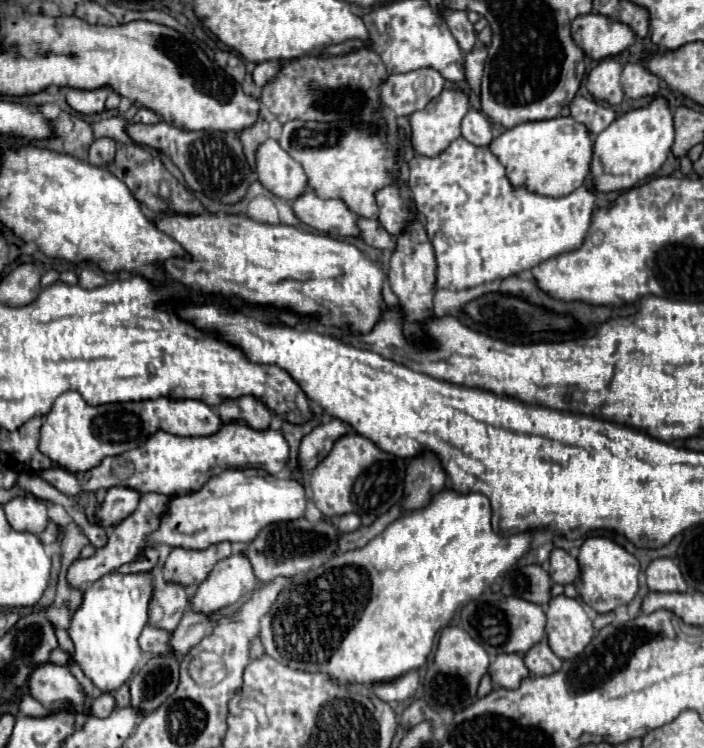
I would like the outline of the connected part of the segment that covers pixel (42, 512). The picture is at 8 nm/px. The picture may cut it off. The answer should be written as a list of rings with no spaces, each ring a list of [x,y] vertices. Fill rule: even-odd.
[[[34,496],[12,498],[8,504],[4,504],[4,512],[16,532],[40,534],[48,524],[46,504]]]

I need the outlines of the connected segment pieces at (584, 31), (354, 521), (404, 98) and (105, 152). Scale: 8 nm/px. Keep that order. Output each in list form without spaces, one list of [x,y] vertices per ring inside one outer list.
[[[584,14],[572,22],[572,38],[586,56],[604,60],[628,48],[636,34],[624,22],[600,14]]]
[[[356,514],[340,516],[340,522],[338,522],[340,532],[352,532],[352,530],[358,530],[358,528],[360,528],[360,518]]]
[[[434,68],[390,74],[380,84],[380,98],[396,116],[410,116],[416,110],[424,110],[444,90],[444,84],[446,80]]]
[[[98,138],[90,146],[88,162],[96,164],[98,168],[106,168],[114,160],[114,154],[116,154],[116,142],[110,138]]]

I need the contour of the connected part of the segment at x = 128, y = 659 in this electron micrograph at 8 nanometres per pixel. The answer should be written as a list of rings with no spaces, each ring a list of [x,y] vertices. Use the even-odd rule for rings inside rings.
[[[108,574],[96,580],[86,592],[82,606],[74,612],[70,638],[74,640],[74,660],[100,692],[114,692],[128,684],[140,662],[138,636],[148,624],[148,600],[152,596],[152,574]]]

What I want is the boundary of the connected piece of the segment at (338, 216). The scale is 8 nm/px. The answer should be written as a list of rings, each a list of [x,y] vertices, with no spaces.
[[[304,192],[300,198],[296,198],[292,202],[292,210],[304,224],[308,224],[310,228],[314,228],[322,234],[328,234],[328,236],[334,236],[334,238],[344,238],[344,236],[348,238],[348,236],[360,234],[360,228],[356,224],[358,216],[342,200],[322,200],[314,192]]]

